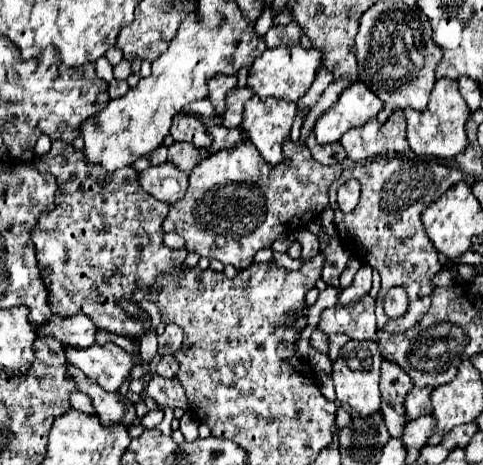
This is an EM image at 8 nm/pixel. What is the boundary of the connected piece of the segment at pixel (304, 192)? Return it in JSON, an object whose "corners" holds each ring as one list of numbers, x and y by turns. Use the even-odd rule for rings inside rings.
{"corners":[[245,139,233,149,223,149,195,165,189,173,189,189,179,203,171,205,163,231,179,233,185,239,185,249,199,257,219,259,237,269,249,267,259,249,271,247,287,229,303,229,321,215,329,203,327,189,339,179,341,171,339,165,319,165,311,159,305,143,297,145,289,139,285,141,285,161,273,167],[219,167,223,181,219,181]]}

